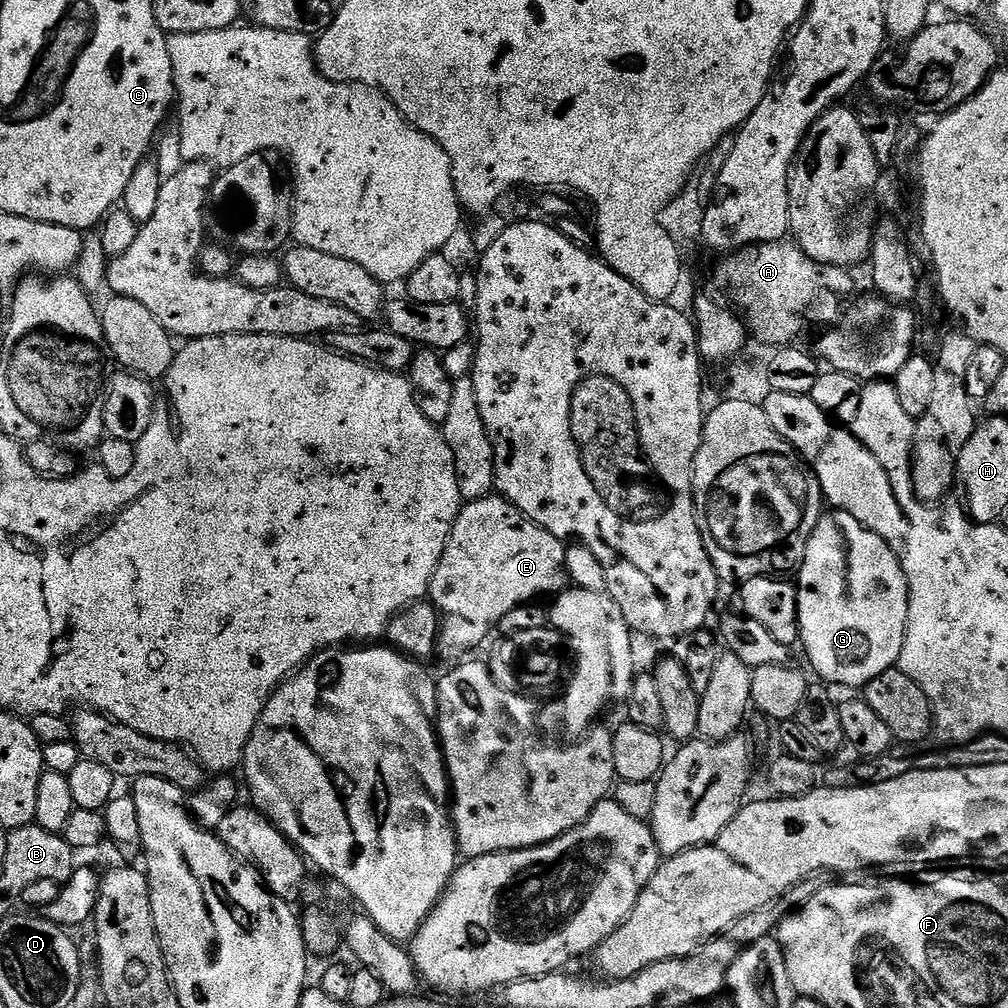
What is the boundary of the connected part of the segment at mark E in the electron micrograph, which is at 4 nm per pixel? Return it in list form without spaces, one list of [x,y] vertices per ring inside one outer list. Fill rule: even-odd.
[[[499,494],[467,501],[454,522],[454,530],[446,542],[446,550],[438,562],[438,570],[434,570],[430,589],[430,602],[440,614],[439,655],[464,658],[475,653],[472,651],[491,634],[492,628],[494,632],[500,620],[510,614],[510,610],[514,610],[519,604],[535,601],[540,598],[536,596],[543,592],[559,594],[569,584],[565,541],[559,540],[530,517],[521,514],[509,500]]]

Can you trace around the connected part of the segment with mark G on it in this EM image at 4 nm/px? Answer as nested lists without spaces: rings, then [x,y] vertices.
[[[825,511],[810,534],[799,576],[796,590],[799,643],[804,644],[804,652],[821,681],[860,690],[878,678],[878,674],[897,667],[908,625],[908,583],[894,550],[890,550],[886,541],[850,514]]]

